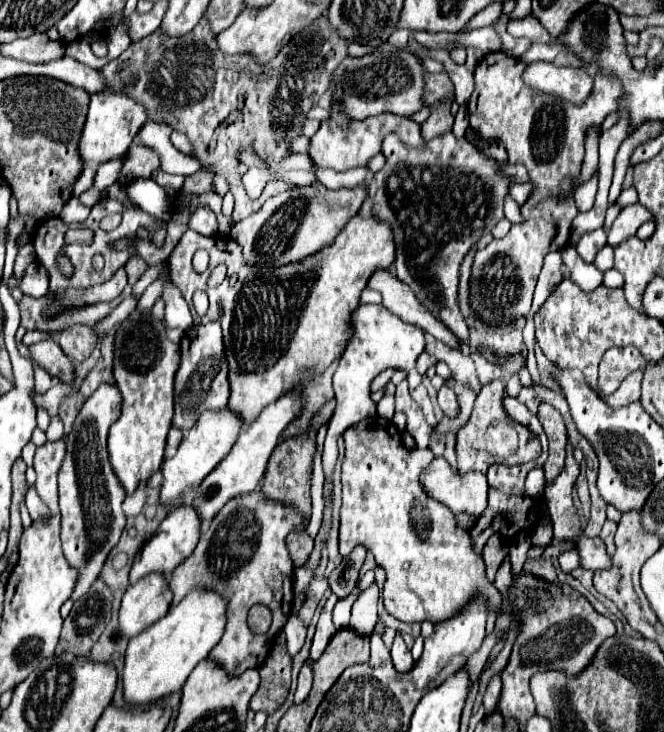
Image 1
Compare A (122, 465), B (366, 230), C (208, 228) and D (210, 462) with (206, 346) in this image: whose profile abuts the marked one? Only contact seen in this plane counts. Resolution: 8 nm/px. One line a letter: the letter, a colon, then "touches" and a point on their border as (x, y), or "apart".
A: touches (174, 383)
B: touches (224, 356)
C: apart
D: touches (202, 413)

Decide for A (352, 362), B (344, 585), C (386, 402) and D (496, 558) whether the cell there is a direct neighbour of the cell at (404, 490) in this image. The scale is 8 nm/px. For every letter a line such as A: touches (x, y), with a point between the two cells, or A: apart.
A: touches (356, 423)
B: touches (353, 550)
C: touches (383, 417)
D: touches (484, 571)

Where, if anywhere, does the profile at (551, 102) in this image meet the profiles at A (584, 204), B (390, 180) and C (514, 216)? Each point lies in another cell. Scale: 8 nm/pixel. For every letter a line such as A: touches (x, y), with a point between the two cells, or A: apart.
A: touches (575, 203)
B: touches (524, 168)
C: touches (522, 216)

